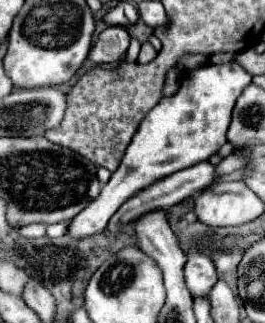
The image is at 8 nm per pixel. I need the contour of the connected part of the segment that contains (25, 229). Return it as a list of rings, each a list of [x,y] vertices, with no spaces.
[[[28,224],[28,226],[22,226],[20,234],[24,238],[42,238],[42,236],[46,236],[46,224]]]

